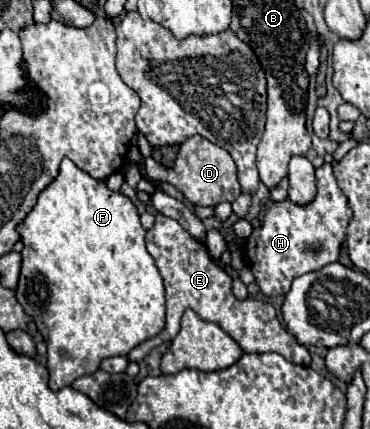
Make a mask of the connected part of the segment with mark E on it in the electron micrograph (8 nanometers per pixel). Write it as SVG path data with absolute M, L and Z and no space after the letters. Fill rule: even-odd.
M165 215L155 217L155 227L147 231L147 251L155 259L155 265L163 277L167 297L167 323L159 335L133 347L129 351L129 361L141 361L153 347L165 341L173 341L173 337L179 333L179 321L183 311L193 309L201 319L217 323L231 339L237 341L237 345L241 345L243 353L275 351L287 357L287 361L295 361L297 365L309 365L309 351L299 345L285 327L281 327L273 305L259 299L239 301L231 293L231 277L209 257L205 245L195 241L175 219L169 219Z

